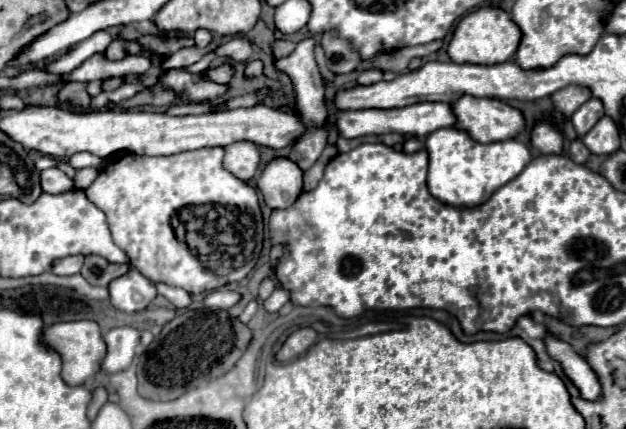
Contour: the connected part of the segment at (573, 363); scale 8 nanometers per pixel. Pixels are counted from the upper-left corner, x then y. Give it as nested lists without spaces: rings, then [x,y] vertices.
[[[546,335],[544,343],[548,347],[548,355],[562,365],[566,377],[578,387],[582,399],[598,401],[602,397],[602,385],[594,369],[586,363],[586,359],[580,357],[566,341],[556,339],[552,335]]]

